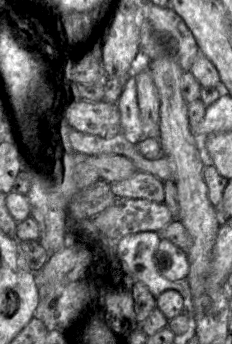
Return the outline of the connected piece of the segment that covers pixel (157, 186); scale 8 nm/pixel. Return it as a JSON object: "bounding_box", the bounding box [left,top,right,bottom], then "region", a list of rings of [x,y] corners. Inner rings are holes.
{"bounding_box":[110,170,165,203],"region":[[[137,170],[131,177],[110,184],[117,198],[144,199],[163,203],[165,199],[164,182],[149,173]]]}

